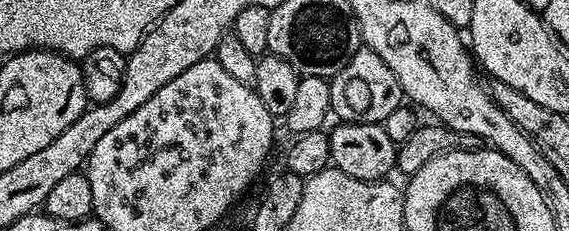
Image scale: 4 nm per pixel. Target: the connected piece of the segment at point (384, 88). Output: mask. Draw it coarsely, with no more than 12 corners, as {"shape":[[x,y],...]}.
{"shape":[[360,48],[330,82],[330,112],[382,125],[403,104],[392,68]]}

